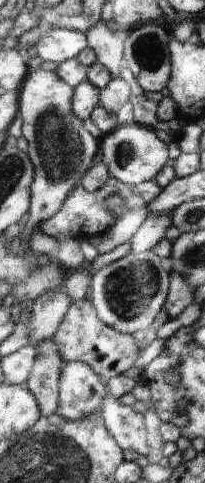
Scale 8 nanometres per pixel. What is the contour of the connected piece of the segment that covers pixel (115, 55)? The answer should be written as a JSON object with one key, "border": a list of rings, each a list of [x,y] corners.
{"border":[[[101,20],[87,35],[90,47],[93,47],[97,55],[99,55],[98,61],[107,65],[109,69],[111,69],[114,77],[120,77],[121,65],[123,65],[126,60],[125,41],[128,33],[121,31],[119,27],[118,29],[111,29],[109,23],[106,23],[105,20]]]}

